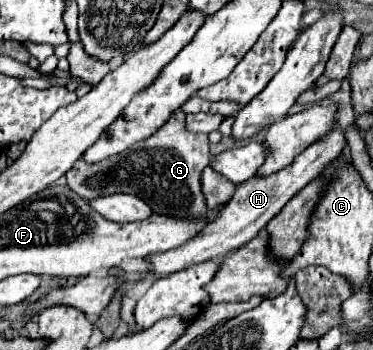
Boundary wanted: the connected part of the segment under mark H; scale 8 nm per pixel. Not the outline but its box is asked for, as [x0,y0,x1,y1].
[147,129,347,277]

